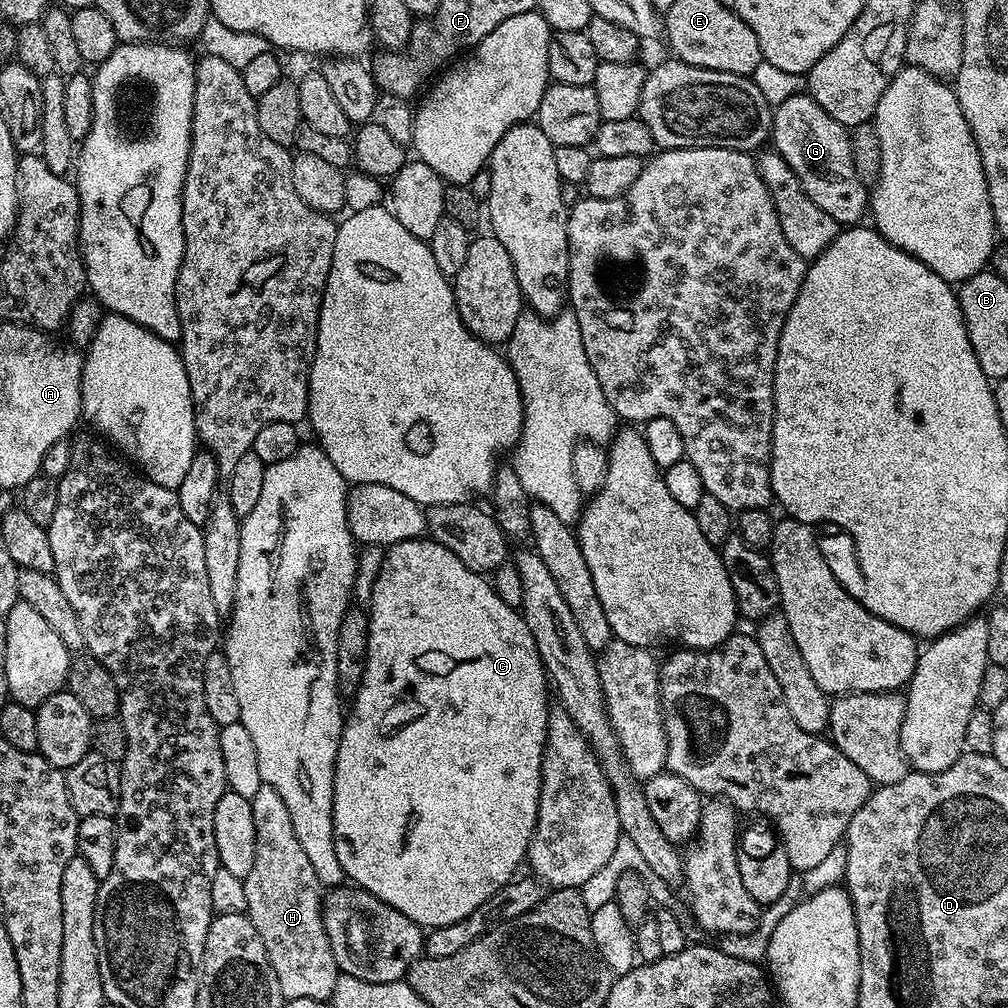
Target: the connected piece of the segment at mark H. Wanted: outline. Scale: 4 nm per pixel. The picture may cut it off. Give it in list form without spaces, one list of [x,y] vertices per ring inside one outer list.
[[[263,783],[251,802],[254,810],[256,845],[254,867],[243,880],[246,890],[244,912],[250,918],[250,922],[254,922],[254,930],[258,930],[262,946],[266,946],[270,966],[274,966],[274,974],[278,974],[278,986],[284,999],[314,998],[331,1001],[338,969],[334,962],[334,950],[330,950],[330,938],[326,938],[326,926],[322,915],[322,885],[318,882],[318,874],[314,874],[310,858],[306,858],[306,853],[298,843],[298,834],[294,834],[294,822],[290,822],[290,810],[286,810],[286,802],[282,802],[278,790]]]

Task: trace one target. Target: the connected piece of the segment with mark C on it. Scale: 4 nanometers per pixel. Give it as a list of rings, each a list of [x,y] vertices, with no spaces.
[[[431,538],[398,542],[385,551],[384,561],[381,564],[381,569],[378,570],[377,581],[374,582],[372,601],[367,609],[367,614],[368,653],[366,654],[366,670],[362,674],[362,682],[358,686],[356,695],[351,697],[352,713],[350,711],[347,713],[344,729],[340,735],[338,758],[334,766],[334,806],[332,807],[332,817],[334,818],[334,834],[337,839],[338,862],[342,862],[342,870],[345,877],[355,887],[374,894],[374,898],[386,902],[386,906],[394,906],[394,910],[406,914],[406,918],[410,918],[421,928],[431,930],[438,926],[450,926],[450,922],[462,922],[462,918],[466,918],[466,914],[474,914],[474,910],[478,910],[478,906],[482,906],[482,902],[486,902],[491,896],[498,894],[498,890],[502,890],[502,886],[511,884],[514,877],[519,873],[516,871],[519,870],[520,864],[522,868],[525,863],[528,847],[534,834],[536,819],[538,818],[538,798],[540,797],[540,787],[542,786],[542,762],[544,761],[544,747],[548,741],[548,714],[550,711],[548,692],[550,696],[550,681],[547,672],[544,671],[542,658],[538,654],[538,646],[534,642],[534,634],[530,634],[530,626],[526,626],[523,615],[517,609],[506,606],[506,602],[502,602],[502,598],[498,598],[498,594],[492,588],[491,583],[481,573],[470,570],[458,557],[450,554],[450,550],[446,550],[446,546],[437,544]]]

